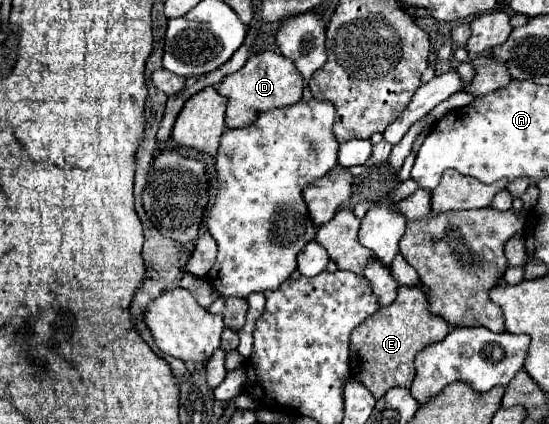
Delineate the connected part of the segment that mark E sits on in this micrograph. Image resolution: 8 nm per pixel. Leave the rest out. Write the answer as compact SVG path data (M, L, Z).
M399 287L397 299L367 317L351 333L351 377L381 399L391 387L409 387L415 379L415 355L429 343L443 341L449 325L427 313L427 297L421 287Z

